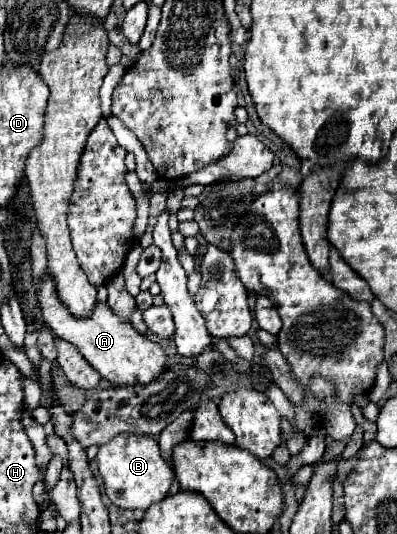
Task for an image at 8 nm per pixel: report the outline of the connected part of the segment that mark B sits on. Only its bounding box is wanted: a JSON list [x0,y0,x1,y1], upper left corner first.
[96,434,174,510]

